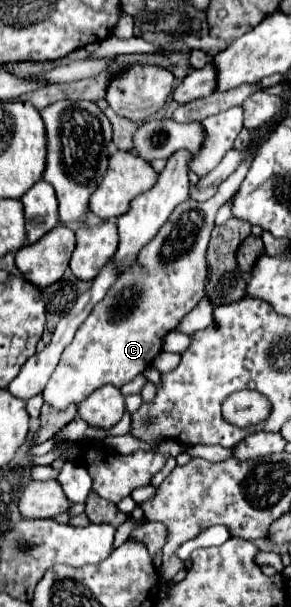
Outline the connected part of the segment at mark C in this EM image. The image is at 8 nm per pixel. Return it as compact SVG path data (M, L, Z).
M261 143L251 147L247 159L237 167L237 171L233 175L229 175L219 185L217 193L209 201L199 203L195 199L187 199L179 207L175 207L175 211L165 221L165 225L157 231L157 235L139 251L137 261L117 277L117 281L111 285L111 289L107 291L103 301L91 311L91 315L85 319L85 323L77 329L73 343L65 347L65 351L63 351L45 391L43 391L45 403L53 405L55 409L65 409L69 403L81 403L85 397L89 397L95 389L99 389L103 385L123 387L125 383L133 381L147 367L153 365L155 357L159 353L163 353L163 339L167 337L167 333L175 331L177 325L181 323L181 319L193 307L197 307L197 303L203 297L203 289L205 289L203 279L205 279L205 271L207 271L205 251L207 251L211 229L215 225L213 221L215 221L217 209L235 195L235 191L239 189L241 181L245 179L245 175L249 171L251 161L259 147L261 147Z

